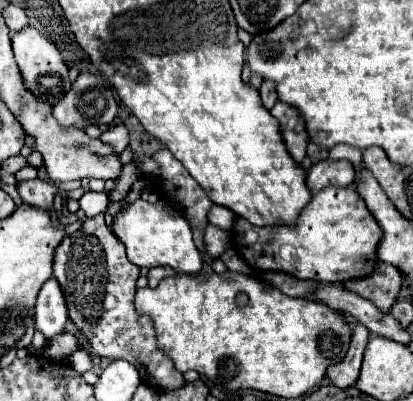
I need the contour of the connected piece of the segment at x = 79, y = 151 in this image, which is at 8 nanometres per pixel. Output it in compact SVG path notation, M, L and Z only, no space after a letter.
M27 88L23 90L27 96L27 108L19 112L19 124L27 136L35 140L35 150L41 152L47 176L53 182L71 182L83 178L99 178L99 180L117 180L123 168L119 156L115 154L113 146L101 142L99 138L89 138L83 128L59 128L55 118L51 116L51 104L39 100Z

